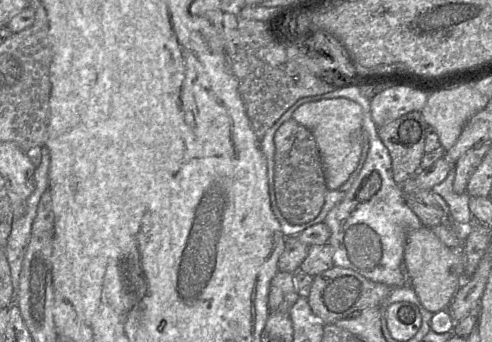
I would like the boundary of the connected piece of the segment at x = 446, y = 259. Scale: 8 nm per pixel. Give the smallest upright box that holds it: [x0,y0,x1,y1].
[404,226,465,313]

